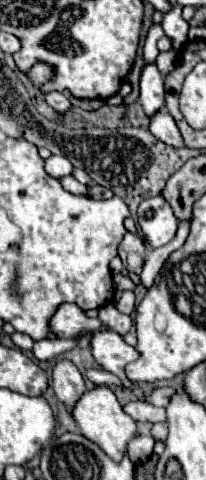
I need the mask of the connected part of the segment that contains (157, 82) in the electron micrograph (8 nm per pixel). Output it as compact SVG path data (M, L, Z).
M145 64L141 70L141 80L139 80L141 96L139 102L143 104L147 116L153 116L165 102L165 88L163 88L163 76L157 70L157 64Z

